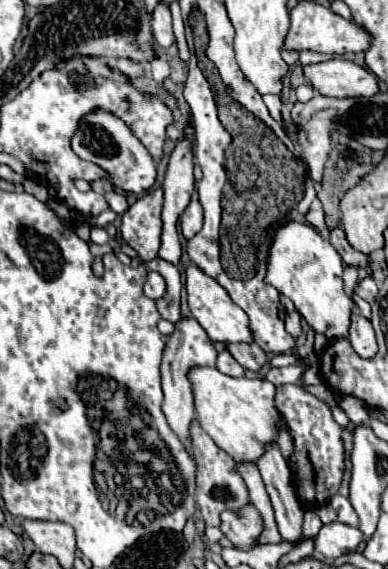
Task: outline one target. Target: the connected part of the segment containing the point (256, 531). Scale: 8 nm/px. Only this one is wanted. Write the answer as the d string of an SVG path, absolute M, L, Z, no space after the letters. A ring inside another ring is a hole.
M248 502L238 512L224 510L220 514L220 520L222 520L220 530L238 550L250 550L258 544L264 524L262 524L260 512L256 510L256 506L252 502Z

